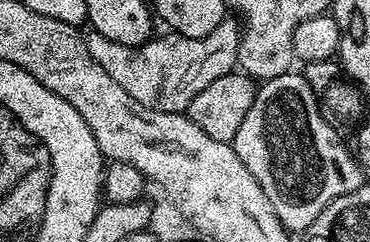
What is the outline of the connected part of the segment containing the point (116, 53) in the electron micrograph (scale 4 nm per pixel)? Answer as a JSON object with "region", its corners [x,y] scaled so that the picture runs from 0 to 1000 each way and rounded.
{"region":[[[630,79],[600,83],[595,107],[551,157],[449,140],[459,149],[438,149],[430,165],[408,157],[359,198],[246,128],[232,149],[232,186],[284,281],[305,293],[314,339],[324,339],[324,355],[335,355],[335,372],[346,372],[346,388],[370,405],[392,446],[500,467],[519,405],[530,405],[562,339],[584,339],[584,322],[605,322],[605,306],[635,293],[654,140],[646,87]]]}

